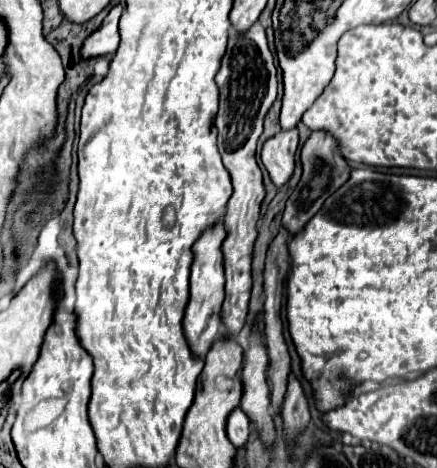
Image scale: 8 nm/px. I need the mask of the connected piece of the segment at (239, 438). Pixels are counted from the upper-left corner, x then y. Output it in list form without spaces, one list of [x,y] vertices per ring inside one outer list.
[[[237,407],[227,419],[227,437],[237,449],[243,449],[249,441],[249,433],[251,433],[251,423],[247,415]]]

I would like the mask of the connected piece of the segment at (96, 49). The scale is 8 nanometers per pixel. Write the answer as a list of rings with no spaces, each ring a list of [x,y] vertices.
[[[123,3],[113,7],[109,11],[109,15],[103,19],[101,27],[97,31],[93,31],[81,45],[79,49],[79,55],[81,59],[91,59],[91,57],[101,57],[101,55],[107,55],[107,53],[115,53],[117,45],[119,45],[119,31],[117,31],[117,25],[119,25],[119,17],[121,17],[121,9],[123,9]]]

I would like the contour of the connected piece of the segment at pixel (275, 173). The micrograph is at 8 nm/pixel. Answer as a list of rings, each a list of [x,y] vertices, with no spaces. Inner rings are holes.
[[[297,129],[279,131],[277,135],[273,135],[263,143],[261,161],[271,175],[271,181],[277,187],[285,185],[293,173],[293,159],[295,159],[297,145],[299,145]]]

